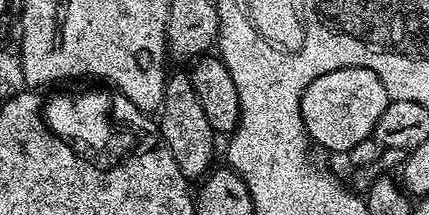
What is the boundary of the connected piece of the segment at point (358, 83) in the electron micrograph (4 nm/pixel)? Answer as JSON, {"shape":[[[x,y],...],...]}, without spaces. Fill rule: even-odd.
{"shape":[[[345,67],[324,73],[324,77],[316,77],[316,81],[302,93],[302,120],[306,134],[326,151],[348,153],[357,143],[373,136],[380,113],[384,113],[390,102],[391,88],[380,81],[373,67]]]}

